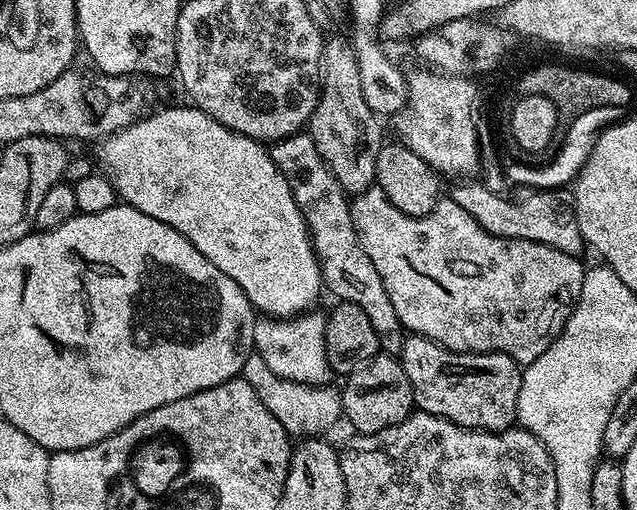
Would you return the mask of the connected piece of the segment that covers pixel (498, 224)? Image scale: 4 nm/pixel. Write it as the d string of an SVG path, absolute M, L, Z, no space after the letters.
M467 179L449 193L450 200L461 207L482 227L498 237L519 238L539 242L554 249L565 251L571 256L580 256L585 242L580 233L580 225L575 222L575 194L570 188L540 189L528 192L528 197L514 201L511 197L502 197L491 189L486 189L479 179Z

